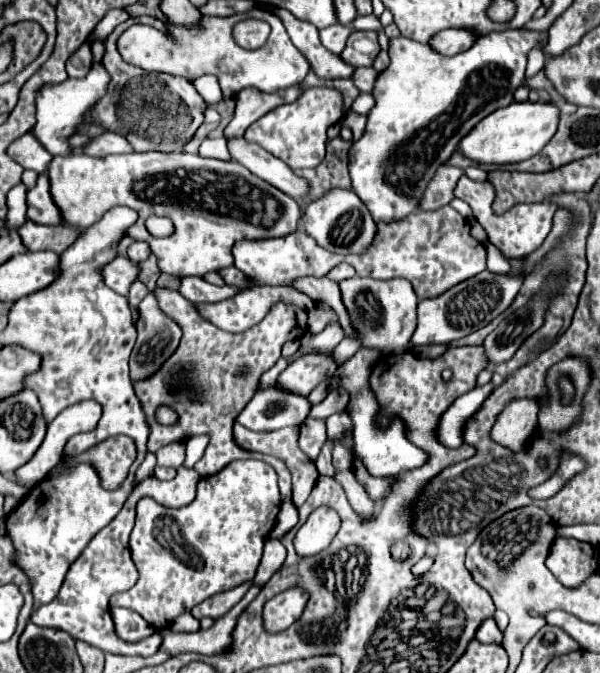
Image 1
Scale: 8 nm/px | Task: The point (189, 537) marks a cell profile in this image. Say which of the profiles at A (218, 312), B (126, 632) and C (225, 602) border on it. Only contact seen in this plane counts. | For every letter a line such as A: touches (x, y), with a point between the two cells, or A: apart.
A: apart
B: touches (137, 615)
C: touches (216, 594)

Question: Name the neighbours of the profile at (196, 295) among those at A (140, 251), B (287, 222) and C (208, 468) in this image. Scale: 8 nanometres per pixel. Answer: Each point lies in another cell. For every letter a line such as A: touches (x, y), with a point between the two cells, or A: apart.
A: apart
B: touches (192, 274)
C: touches (184, 297)

